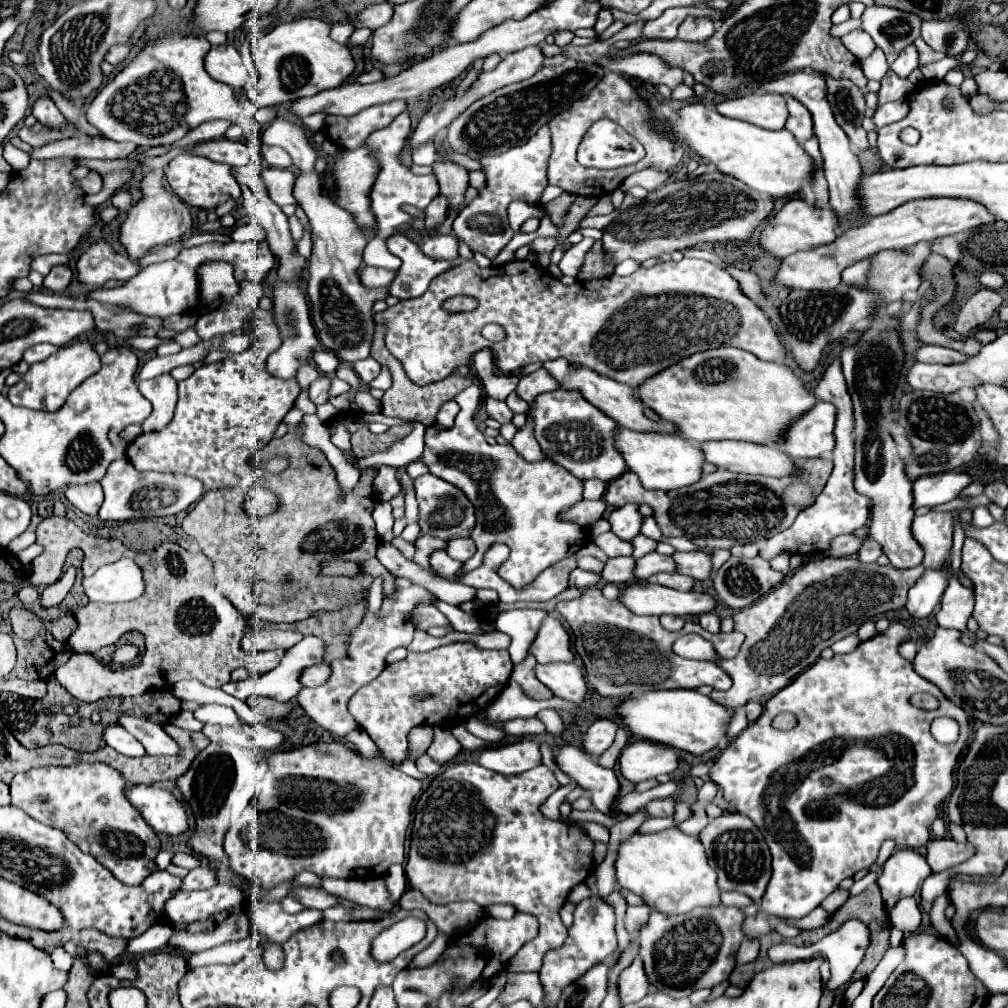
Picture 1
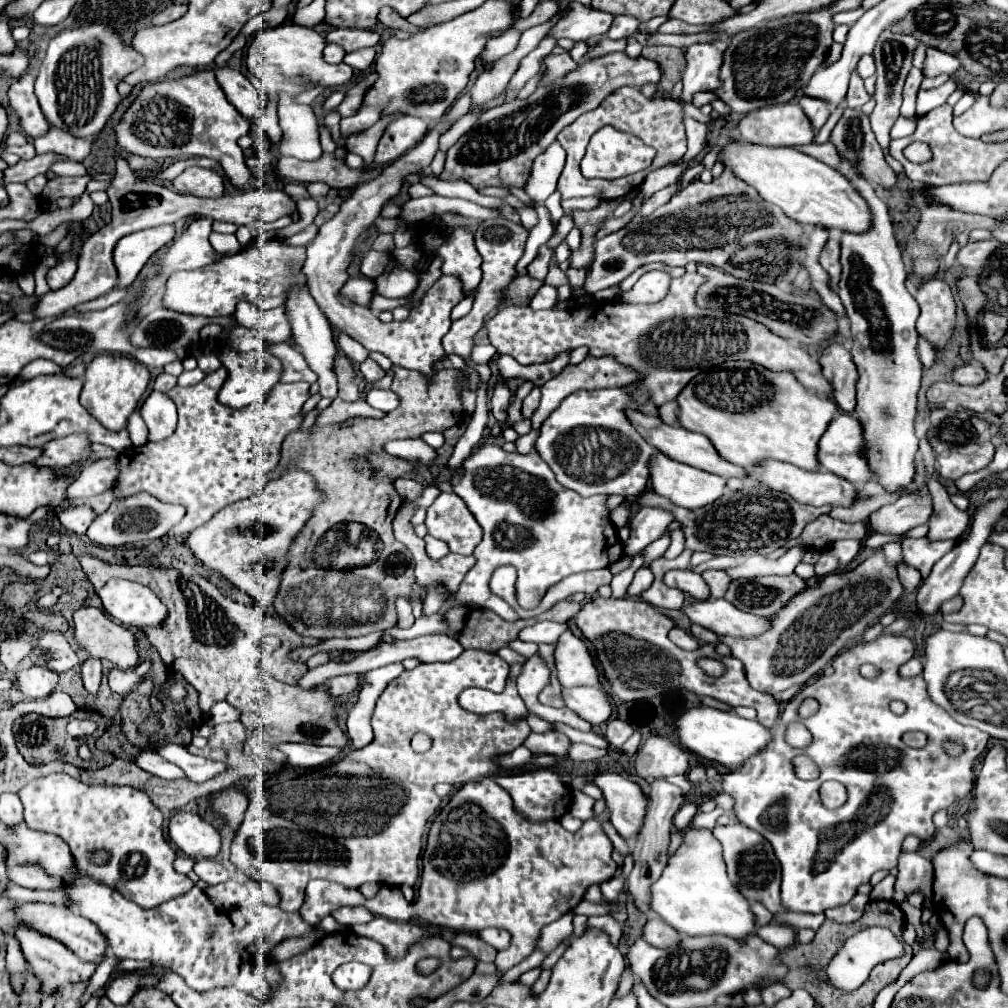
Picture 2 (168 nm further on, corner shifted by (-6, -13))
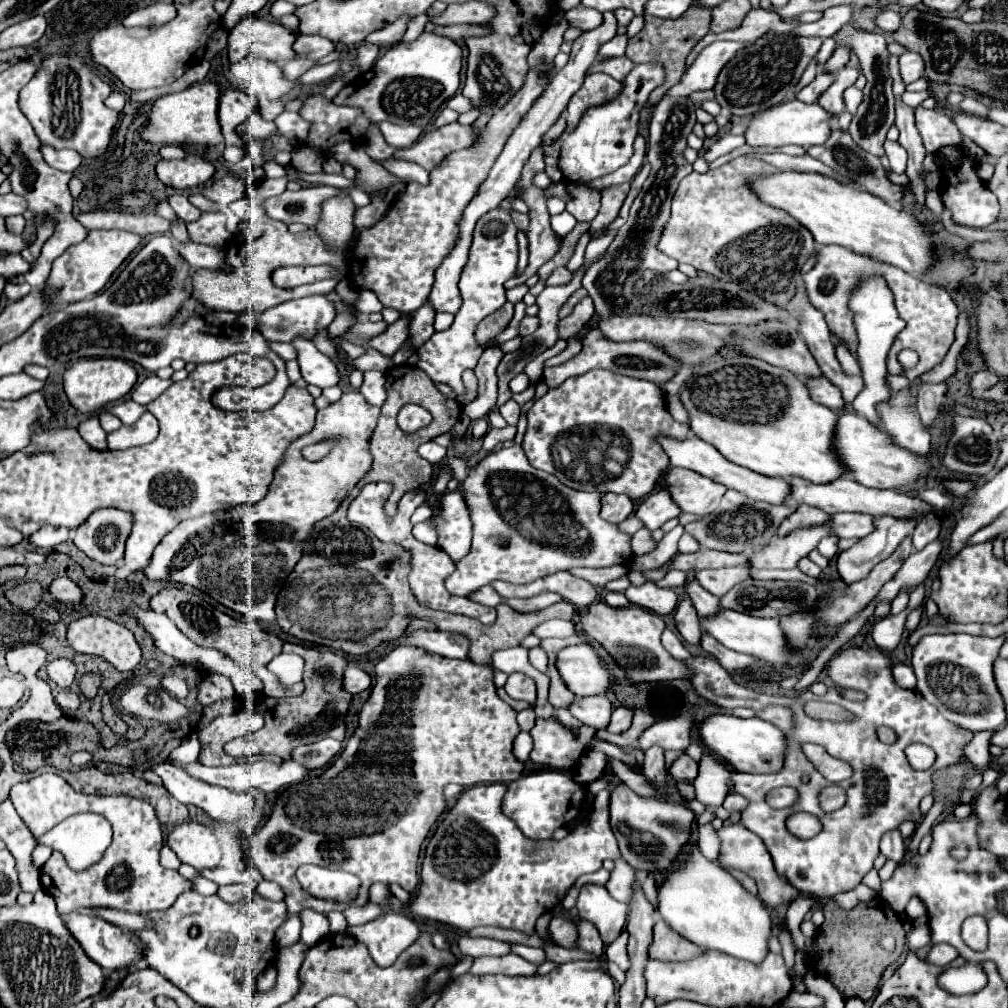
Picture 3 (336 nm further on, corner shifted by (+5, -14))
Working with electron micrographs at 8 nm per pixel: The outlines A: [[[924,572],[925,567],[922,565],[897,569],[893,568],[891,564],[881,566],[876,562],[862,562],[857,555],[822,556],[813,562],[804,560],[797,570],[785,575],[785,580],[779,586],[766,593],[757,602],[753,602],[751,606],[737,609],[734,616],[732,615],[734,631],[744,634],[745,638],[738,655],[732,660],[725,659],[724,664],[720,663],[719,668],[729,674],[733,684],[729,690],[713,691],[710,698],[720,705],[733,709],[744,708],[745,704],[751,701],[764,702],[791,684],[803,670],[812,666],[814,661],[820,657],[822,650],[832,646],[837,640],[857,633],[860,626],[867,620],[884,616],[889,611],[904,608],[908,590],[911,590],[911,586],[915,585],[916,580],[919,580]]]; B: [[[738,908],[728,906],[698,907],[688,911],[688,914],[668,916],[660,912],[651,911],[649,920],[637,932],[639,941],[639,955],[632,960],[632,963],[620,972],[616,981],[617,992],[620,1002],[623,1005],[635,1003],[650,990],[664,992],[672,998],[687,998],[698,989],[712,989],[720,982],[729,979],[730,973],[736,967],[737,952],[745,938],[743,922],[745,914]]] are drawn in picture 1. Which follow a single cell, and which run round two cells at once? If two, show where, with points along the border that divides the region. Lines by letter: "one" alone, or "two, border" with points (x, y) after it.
A: one
B: two, border (639, 956), (645, 973), (650, 989)

